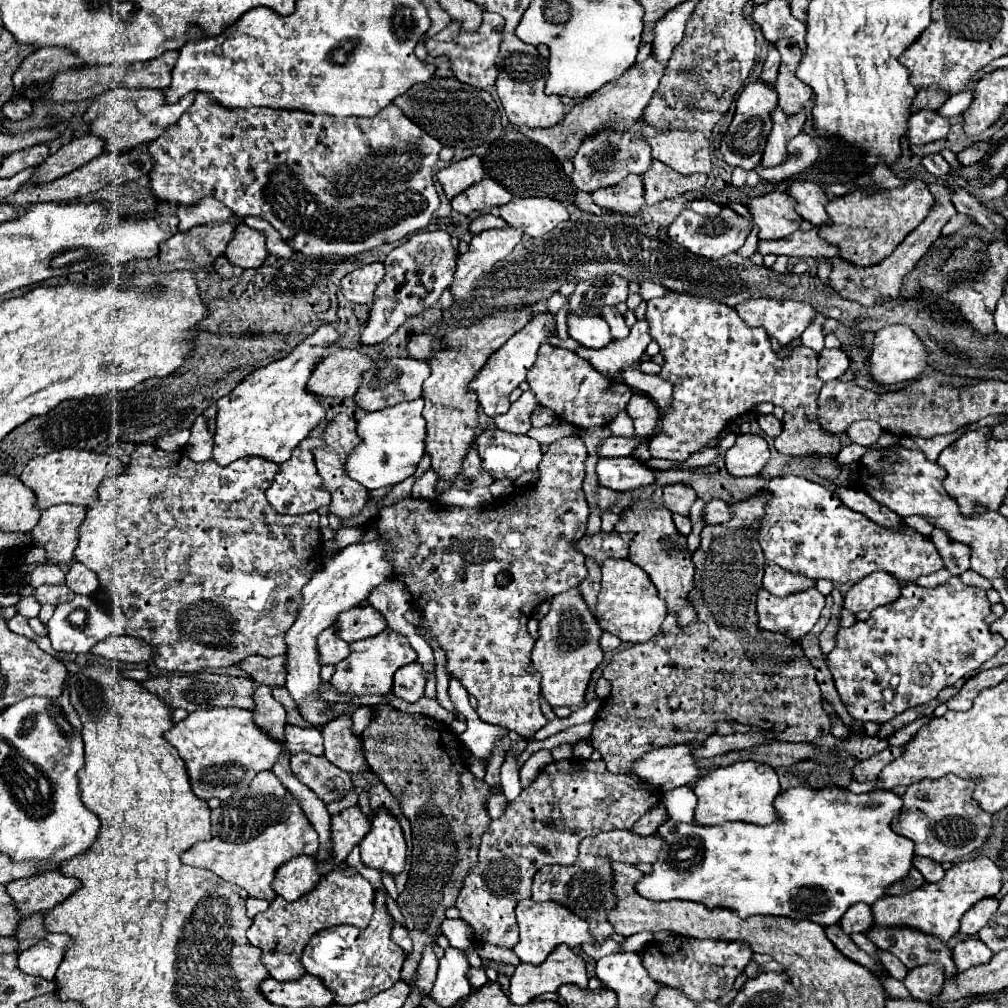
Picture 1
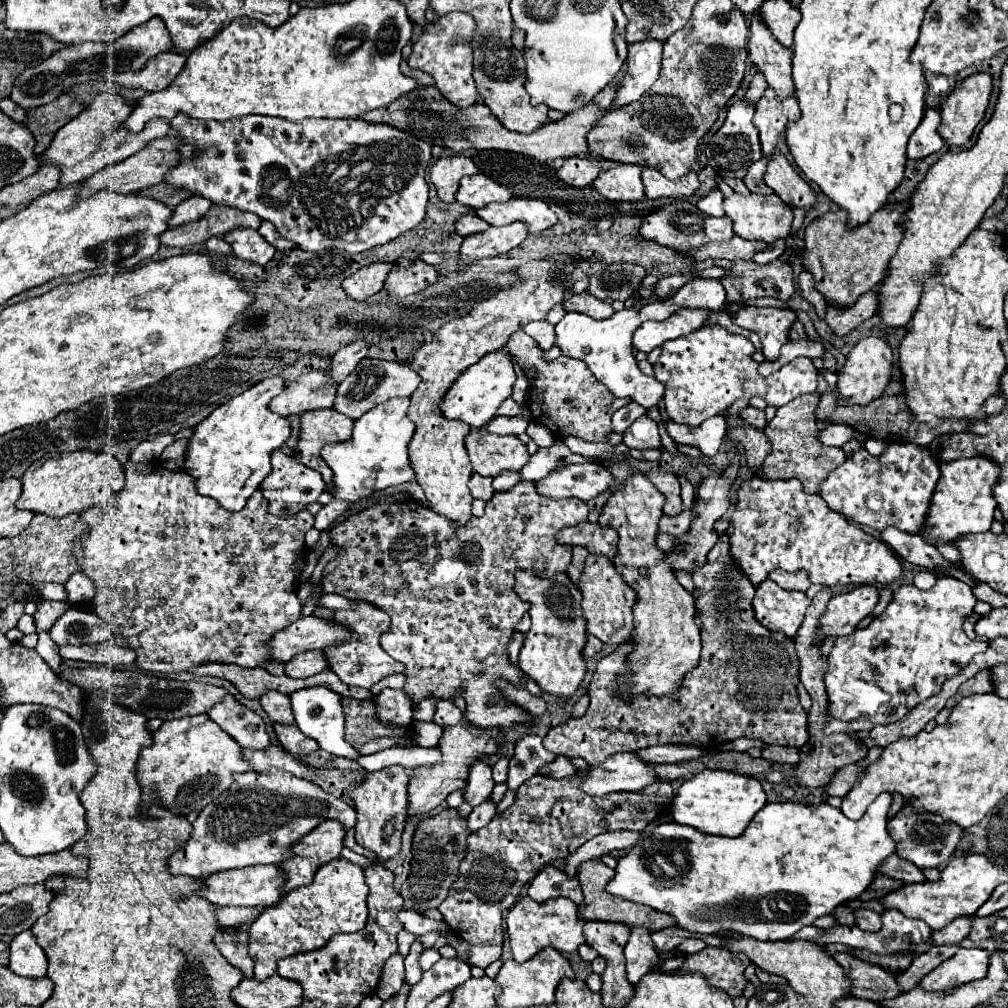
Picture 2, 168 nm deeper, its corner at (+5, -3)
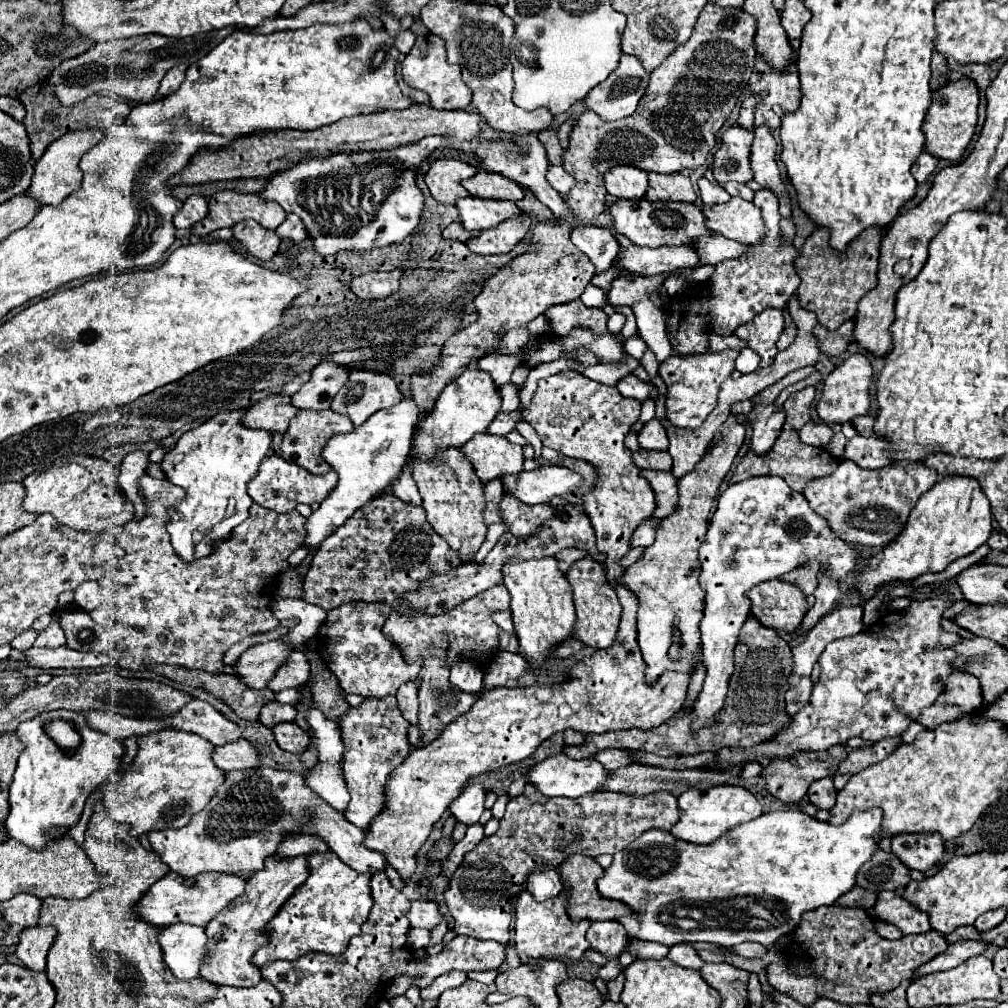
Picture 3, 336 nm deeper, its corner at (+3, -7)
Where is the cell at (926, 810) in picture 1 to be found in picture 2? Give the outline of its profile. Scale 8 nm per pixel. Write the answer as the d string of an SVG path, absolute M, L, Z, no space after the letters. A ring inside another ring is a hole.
M913 801L903 803L903 809L889 821L887 831L893 837L893 841L897 843L897 855L915 863L921 869L943 867L949 861L949 857L953 855L953 851L957 849L957 845L965 833L965 829L945 821L941 815L917 813L913 809Z

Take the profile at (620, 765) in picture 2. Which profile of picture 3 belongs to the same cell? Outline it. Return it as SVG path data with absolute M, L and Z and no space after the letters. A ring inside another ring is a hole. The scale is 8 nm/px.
M565 753L547 757L525 775L547 797L581 797L595 793L605 783L605 769L591 759L571 759Z

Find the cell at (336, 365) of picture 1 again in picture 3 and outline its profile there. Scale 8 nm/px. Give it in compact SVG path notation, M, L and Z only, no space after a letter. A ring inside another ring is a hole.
M267 395L265 399L247 407L247 411L241 417L241 423L249 429L265 429L269 433L285 433L291 417L295 417L297 411L299 409L295 409L291 405L289 397Z

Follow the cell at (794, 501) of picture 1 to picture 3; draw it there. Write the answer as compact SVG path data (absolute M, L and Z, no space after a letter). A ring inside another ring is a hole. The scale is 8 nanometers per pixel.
M751 477L737 485L729 485L717 501L717 511L711 519L705 545L701 545L701 565L703 571L699 575L699 585L705 591L705 617L701 621L701 641L703 641L703 665L707 669L707 677L699 697L693 703L693 721L691 731L699 731L701 727L709 727L715 723L715 717L723 709L729 677L733 673L733 649L739 639L739 629L745 619L751 615L751 605L747 591L757 583L777 579L783 573L789 573L801 567L807 559L817 559L819 563L827 563L827 575L841 581L845 579L857 565L857 551L841 541L829 525L825 525L823 517L817 517L805 497L793 491L783 477Z

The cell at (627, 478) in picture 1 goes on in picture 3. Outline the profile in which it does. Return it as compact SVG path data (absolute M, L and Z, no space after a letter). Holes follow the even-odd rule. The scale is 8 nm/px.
M555 465L501 477L503 491L525 505L537 505L563 493L575 493L579 481L579 473Z

